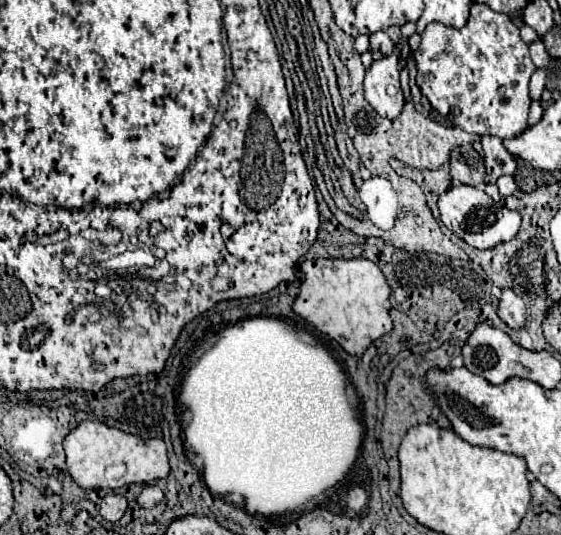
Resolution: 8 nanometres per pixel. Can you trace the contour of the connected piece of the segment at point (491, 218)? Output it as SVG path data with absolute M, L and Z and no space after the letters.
M453 185L439 197L439 211L443 225L463 239L467 245L475 249L491 249L501 241L511 241L521 225L521 215L517 211L509 211L507 207L495 203L491 197L485 195L481 187L469 185Z

